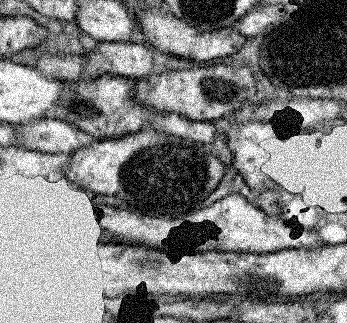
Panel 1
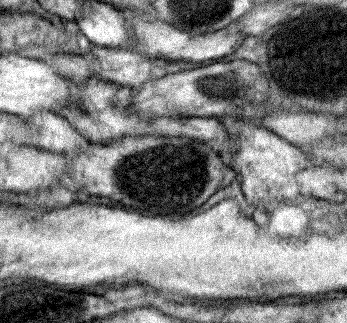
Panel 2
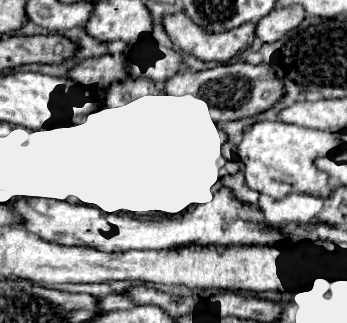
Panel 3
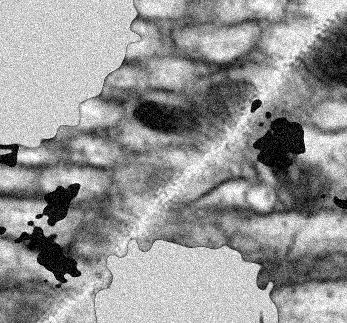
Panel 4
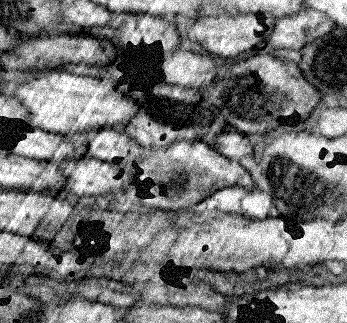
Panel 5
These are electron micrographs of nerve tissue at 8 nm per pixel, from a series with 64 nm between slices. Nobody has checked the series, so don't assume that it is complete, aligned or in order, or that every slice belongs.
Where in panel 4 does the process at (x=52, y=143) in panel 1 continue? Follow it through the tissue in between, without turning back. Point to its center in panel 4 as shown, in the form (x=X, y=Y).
(x=87, y=149)

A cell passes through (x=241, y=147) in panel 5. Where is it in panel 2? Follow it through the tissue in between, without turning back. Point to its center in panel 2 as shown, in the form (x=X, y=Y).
(x=205, y=129)

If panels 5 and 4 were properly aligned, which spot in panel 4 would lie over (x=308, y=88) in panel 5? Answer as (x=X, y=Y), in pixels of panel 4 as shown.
(x=312, y=81)

